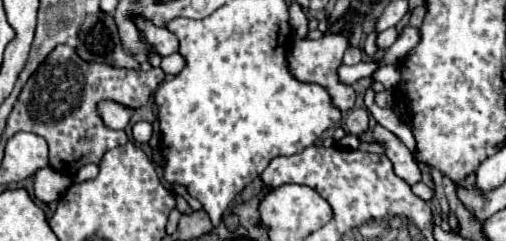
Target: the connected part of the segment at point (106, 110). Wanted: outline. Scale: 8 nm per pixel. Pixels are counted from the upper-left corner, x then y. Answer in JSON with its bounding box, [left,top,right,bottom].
[99,102,135,130]

